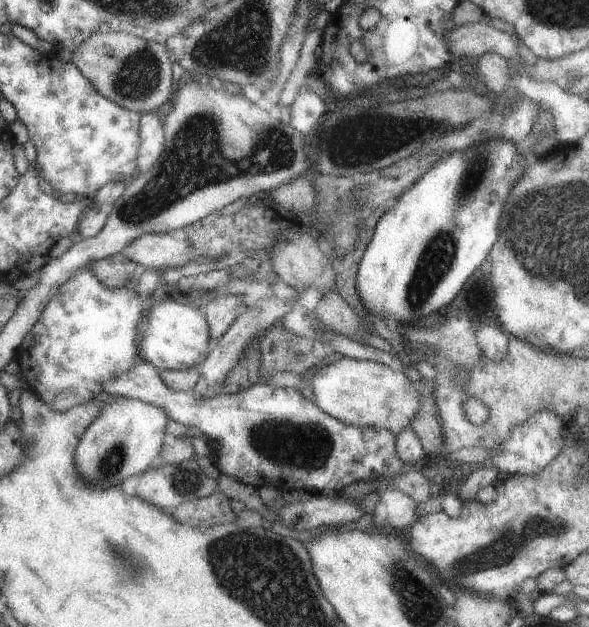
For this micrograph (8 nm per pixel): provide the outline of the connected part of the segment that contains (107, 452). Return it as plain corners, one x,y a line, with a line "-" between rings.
117,396
103,402
98,416
86,427
74,448
76,474
96,490
104,490
144,472
156,461
162,444
168,438
164,434
167,419
162,408
133,398

